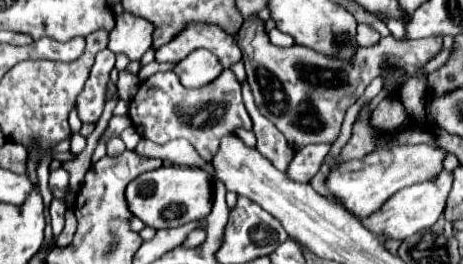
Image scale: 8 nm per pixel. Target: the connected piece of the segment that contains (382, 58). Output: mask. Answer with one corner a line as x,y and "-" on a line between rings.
253,16
249,22
243,22
237,44
243,52
247,82
251,86
257,108
281,130
281,134
295,150
301,150
307,144
335,142
345,118
345,110
363,94
365,86
381,74
381,66
385,62
399,64
410,76
408,83
401,89
400,101
412,118
413,125
424,127
427,74
421,74
419,70
441,50
443,38
433,36
401,42
393,36
387,36
381,38
375,46
357,48
355,62
349,66
339,60
329,60
327,56
321,56
319,52
303,46
279,48
271,44
265,32
265,22

